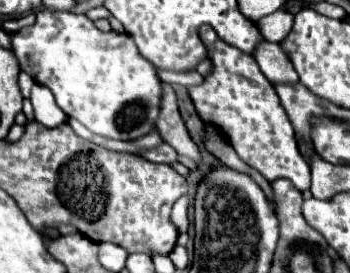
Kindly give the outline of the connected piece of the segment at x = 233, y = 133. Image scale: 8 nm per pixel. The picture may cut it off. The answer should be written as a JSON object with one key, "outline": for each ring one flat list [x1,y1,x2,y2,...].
{"outline":[[201,26,199,36,209,48,209,58,213,62,213,72,205,78,205,82,201,86,189,88,189,96,193,98,199,116,205,122,213,120,221,134,229,138,229,144,235,148,239,158,259,170,269,182,277,178,289,178,299,191,309,189,310,167,297,148,297,140,288,141,293,138,292,134,295,136,295,132,291,130,291,122,273,84,263,76,255,58,223,42,211,26]]}

